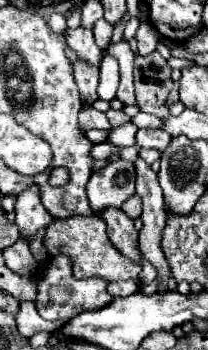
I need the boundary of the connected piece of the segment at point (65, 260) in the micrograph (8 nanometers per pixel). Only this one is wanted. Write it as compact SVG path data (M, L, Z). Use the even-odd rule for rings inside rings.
M52 256L46 264L46 272L36 280L38 296L36 296L36 310L44 320L70 320L78 316L80 312L104 308L104 304L112 302L112 296L108 294L106 280L76 280L72 274L72 260L68 256Z

